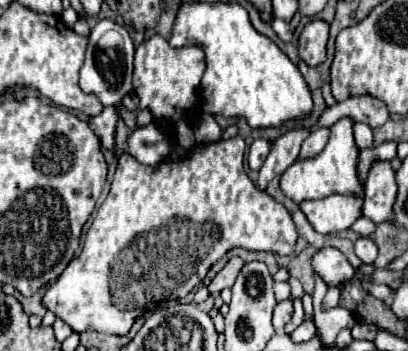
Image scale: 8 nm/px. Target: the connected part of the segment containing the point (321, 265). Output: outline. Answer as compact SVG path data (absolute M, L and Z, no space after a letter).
M336 248L318 250L312 258L312 264L314 264L316 274L322 276L322 280L326 282L328 288L342 286L344 282L348 282L354 276L354 268L344 258L344 254Z

